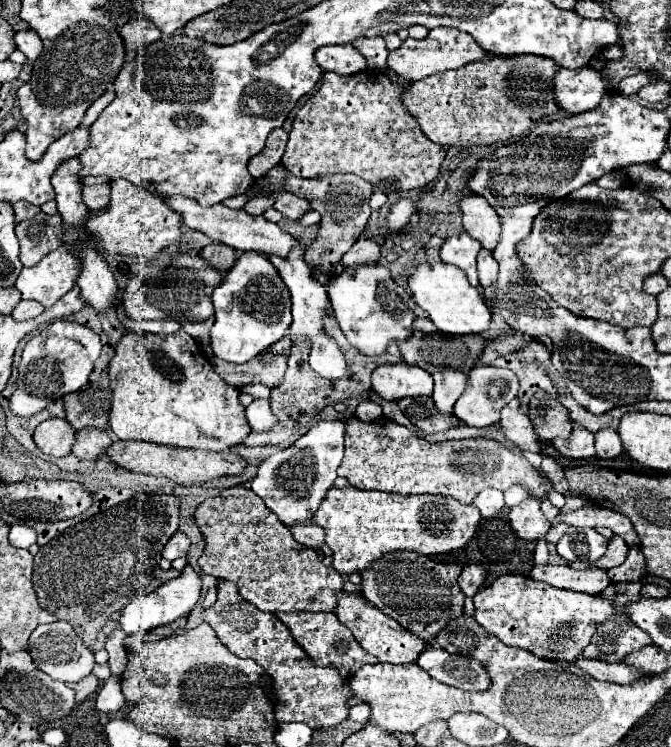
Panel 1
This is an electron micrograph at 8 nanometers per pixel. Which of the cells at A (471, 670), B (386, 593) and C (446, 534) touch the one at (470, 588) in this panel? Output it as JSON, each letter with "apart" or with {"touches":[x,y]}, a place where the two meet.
{"A":"apart","B":{"touches":[458,584]},"C":"apart"}

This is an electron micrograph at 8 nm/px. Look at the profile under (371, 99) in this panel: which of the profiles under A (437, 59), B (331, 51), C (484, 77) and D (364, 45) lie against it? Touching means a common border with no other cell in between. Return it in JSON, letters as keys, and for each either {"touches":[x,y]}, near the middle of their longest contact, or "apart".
{"A":{"touches":[402,77]},"B":{"touches":[345,75]},"C":{"touches":[416,119]},"D":{"touches":[377,69]}}

